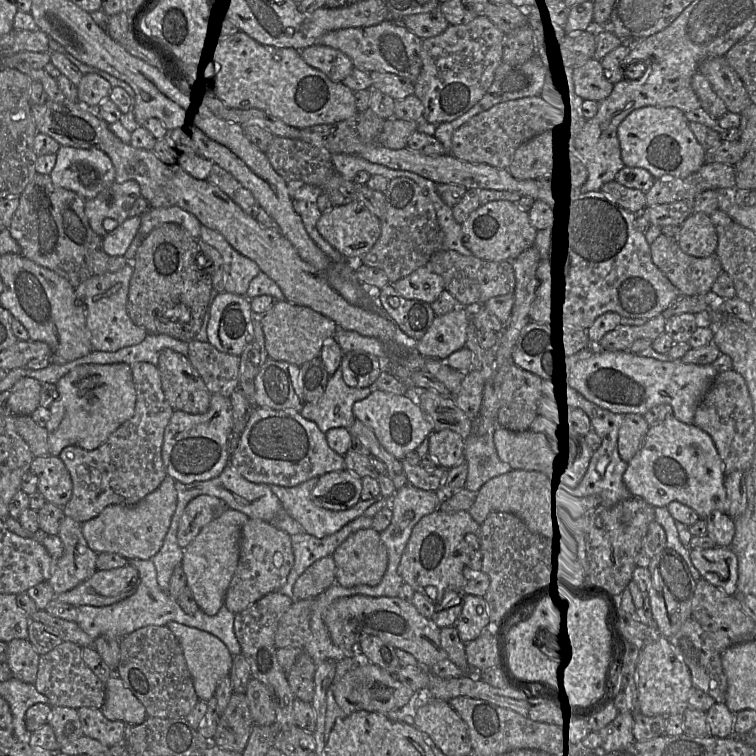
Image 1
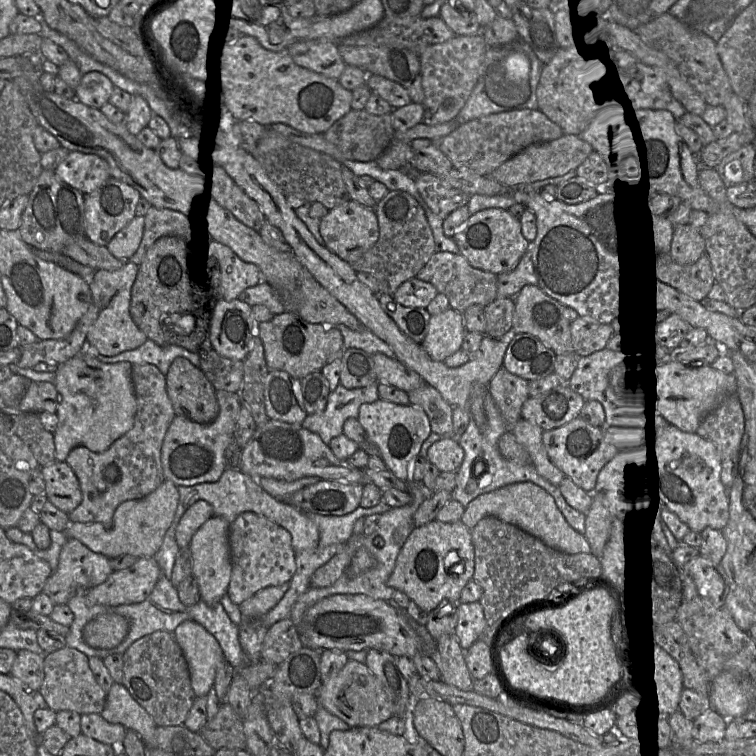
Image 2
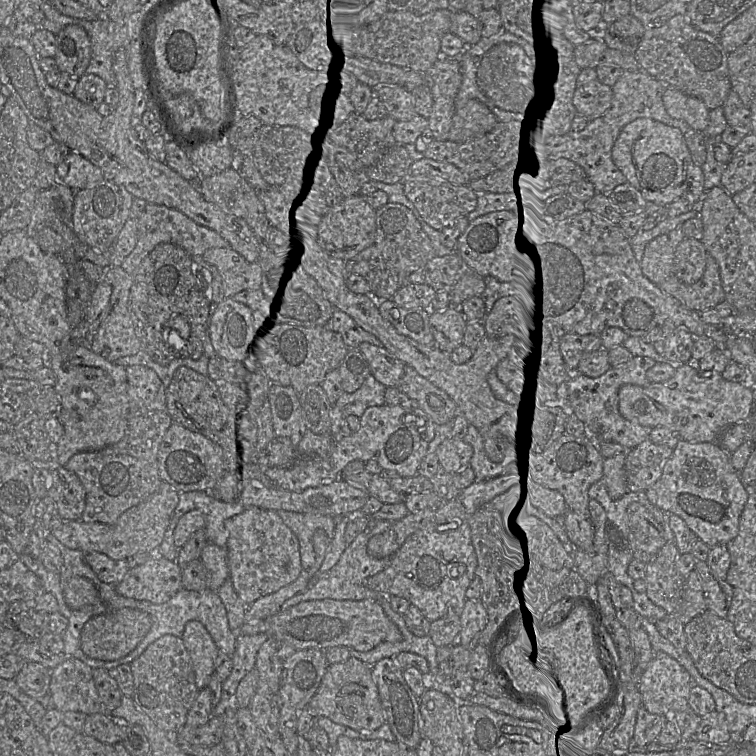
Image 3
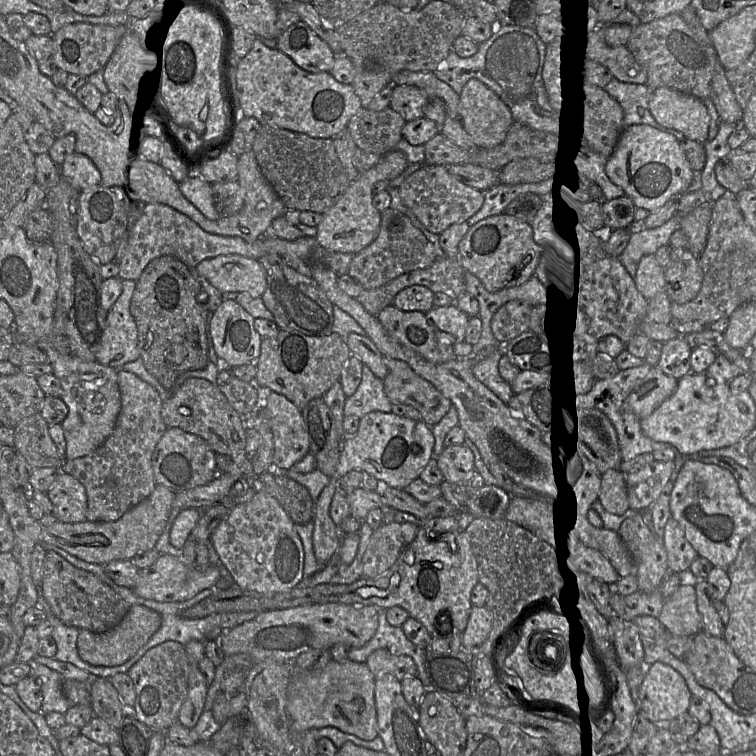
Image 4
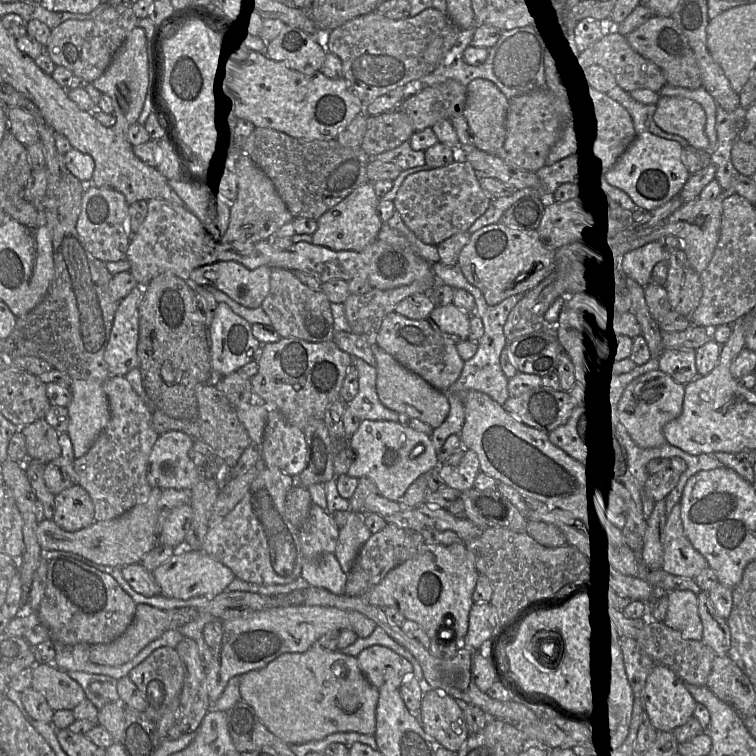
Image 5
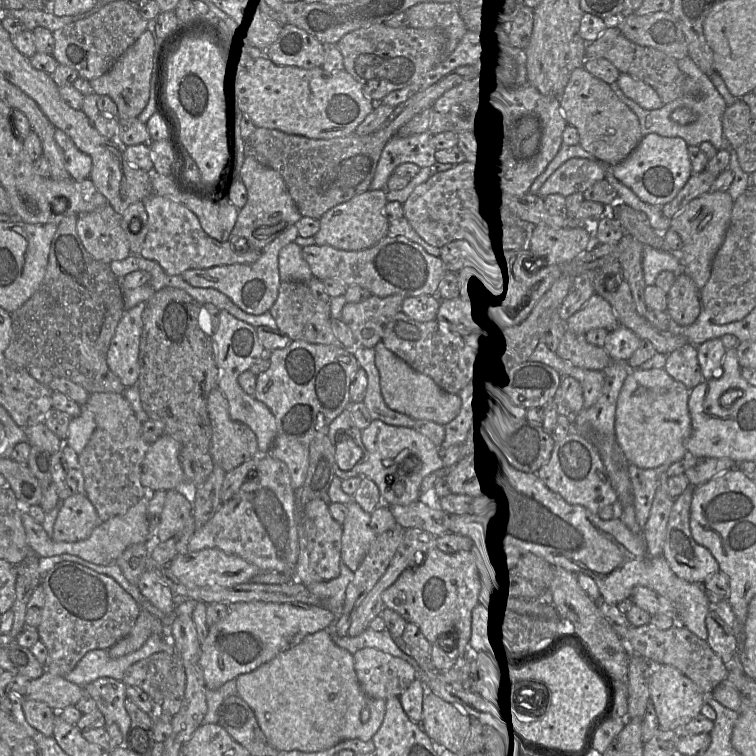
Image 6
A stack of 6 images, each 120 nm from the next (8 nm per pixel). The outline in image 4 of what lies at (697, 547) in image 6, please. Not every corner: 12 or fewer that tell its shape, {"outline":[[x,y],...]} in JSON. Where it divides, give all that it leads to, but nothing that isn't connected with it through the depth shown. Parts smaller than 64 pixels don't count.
{"outline":[[672,517],[663,542],[669,571],[688,574],[698,553]]}

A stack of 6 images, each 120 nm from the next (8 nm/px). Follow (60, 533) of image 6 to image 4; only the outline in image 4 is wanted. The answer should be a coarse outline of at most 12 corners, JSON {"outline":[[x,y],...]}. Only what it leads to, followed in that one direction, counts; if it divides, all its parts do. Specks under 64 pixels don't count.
{"outline":[[59,472],[46,493],[58,521],[86,521],[86,489]]}

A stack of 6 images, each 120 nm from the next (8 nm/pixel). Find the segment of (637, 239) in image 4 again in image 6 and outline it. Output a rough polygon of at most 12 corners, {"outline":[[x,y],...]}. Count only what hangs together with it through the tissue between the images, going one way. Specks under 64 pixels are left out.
{"outline":[[644,245],[642,267],[646,286],[662,271],[684,273],[678,254]]}

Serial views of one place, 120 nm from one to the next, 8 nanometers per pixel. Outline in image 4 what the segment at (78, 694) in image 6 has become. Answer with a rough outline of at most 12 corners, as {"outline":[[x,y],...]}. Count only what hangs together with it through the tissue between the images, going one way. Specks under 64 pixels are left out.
{"outline":[[35,660],[31,676],[40,679],[40,712],[65,714],[72,706],[62,691],[62,675]]}

